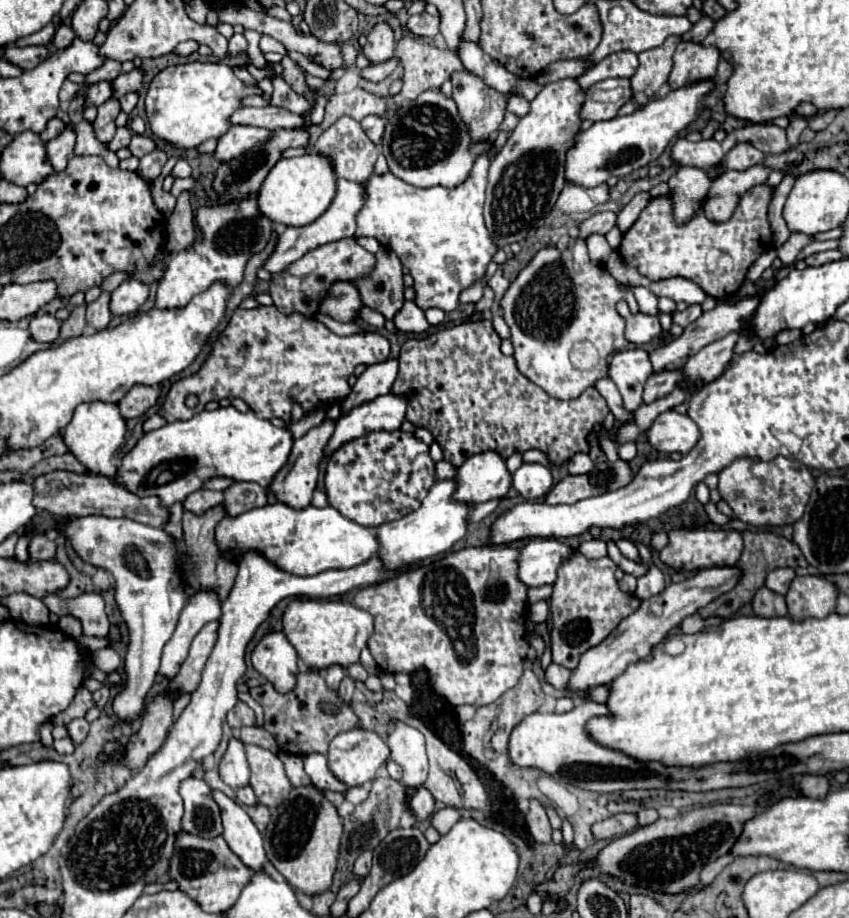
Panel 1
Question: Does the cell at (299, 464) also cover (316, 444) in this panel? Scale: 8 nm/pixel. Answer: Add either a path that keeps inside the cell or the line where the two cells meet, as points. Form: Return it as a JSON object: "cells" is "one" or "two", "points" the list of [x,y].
{"cells":"one","points":[[307,453]]}

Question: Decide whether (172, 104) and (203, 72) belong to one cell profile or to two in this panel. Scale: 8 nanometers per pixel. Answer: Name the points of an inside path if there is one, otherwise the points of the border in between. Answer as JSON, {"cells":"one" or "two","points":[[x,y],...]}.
{"cells":"one","points":[[187,90]]}

